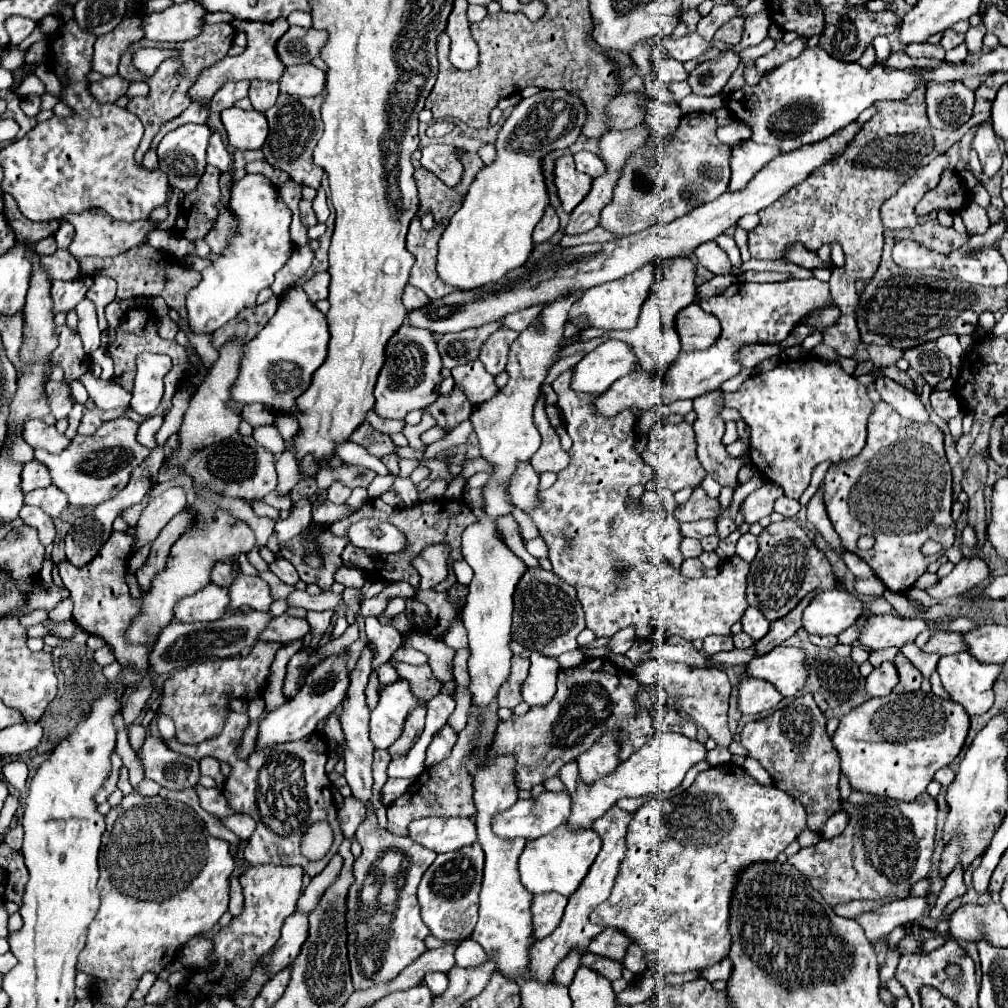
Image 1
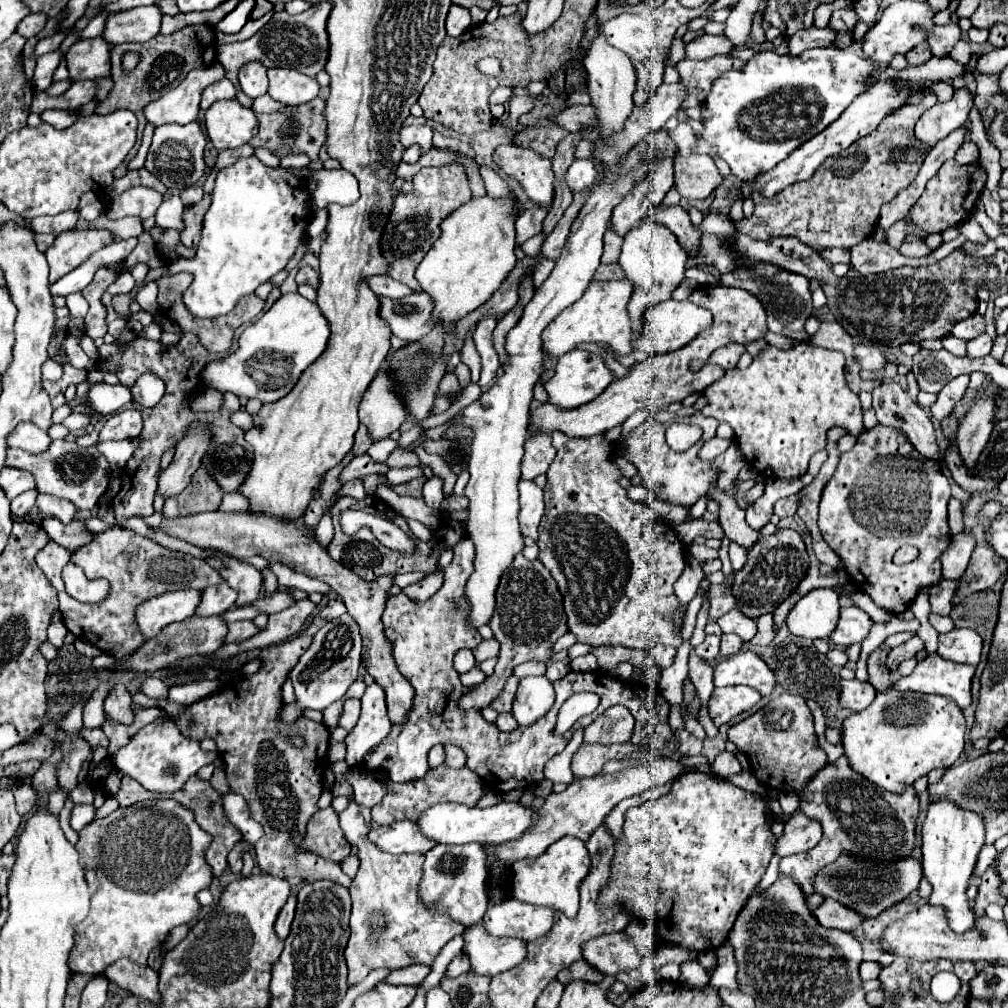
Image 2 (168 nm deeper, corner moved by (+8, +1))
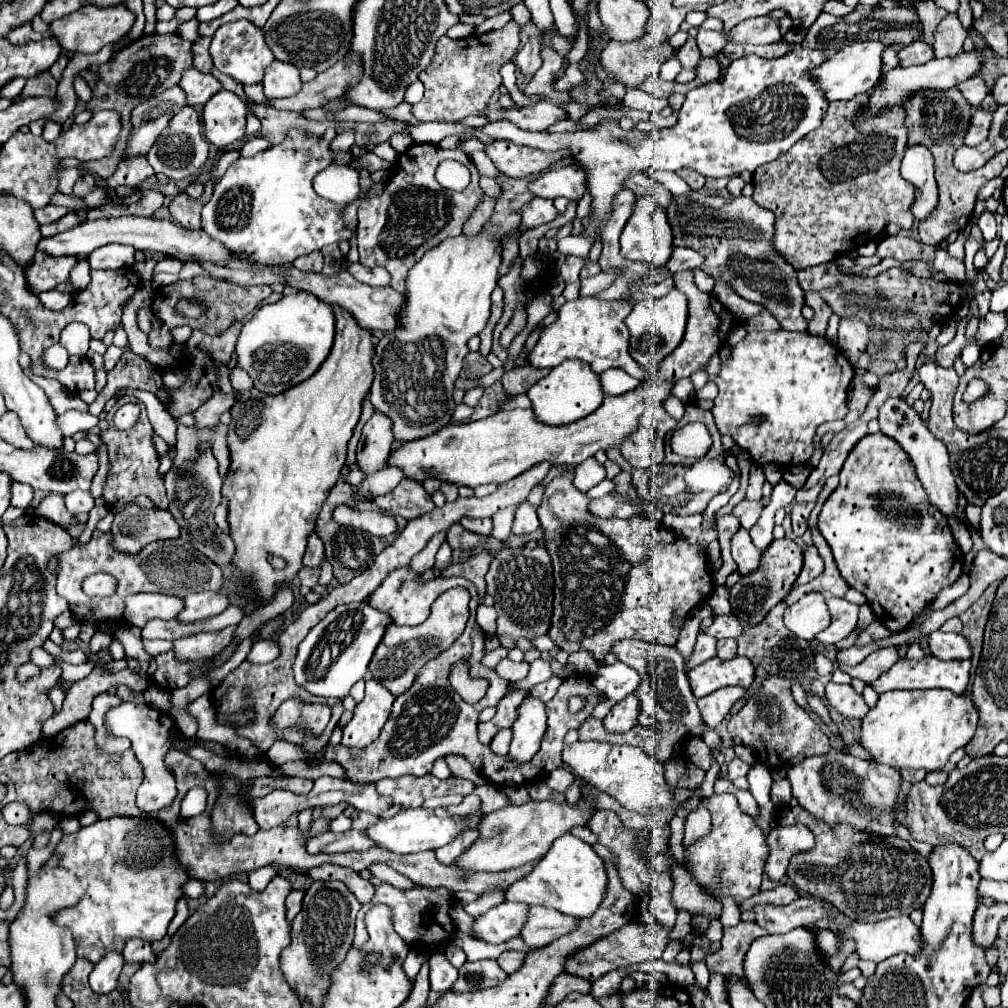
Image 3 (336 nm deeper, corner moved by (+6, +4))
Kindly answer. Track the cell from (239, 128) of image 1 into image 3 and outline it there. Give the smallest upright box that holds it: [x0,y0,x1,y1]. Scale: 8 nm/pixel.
[203,90,245,148]

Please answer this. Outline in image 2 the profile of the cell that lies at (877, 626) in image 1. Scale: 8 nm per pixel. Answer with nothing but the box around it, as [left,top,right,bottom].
[829,605,873,647]

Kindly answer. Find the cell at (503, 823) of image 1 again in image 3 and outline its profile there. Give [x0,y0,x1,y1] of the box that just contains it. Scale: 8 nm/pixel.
[365,808,465,854]

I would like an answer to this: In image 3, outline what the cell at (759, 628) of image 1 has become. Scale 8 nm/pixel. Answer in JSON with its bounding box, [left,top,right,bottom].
[703,614,743,640]

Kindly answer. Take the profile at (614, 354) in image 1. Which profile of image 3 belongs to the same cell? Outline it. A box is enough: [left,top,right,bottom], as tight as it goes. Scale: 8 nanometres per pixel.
[527,362,603,426]

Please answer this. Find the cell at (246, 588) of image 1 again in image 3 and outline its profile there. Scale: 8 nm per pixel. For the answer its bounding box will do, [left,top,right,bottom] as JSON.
[177,592,229,624]

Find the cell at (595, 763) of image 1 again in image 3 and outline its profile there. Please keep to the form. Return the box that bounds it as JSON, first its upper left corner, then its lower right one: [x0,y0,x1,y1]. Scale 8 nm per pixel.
[603,694,639,732]

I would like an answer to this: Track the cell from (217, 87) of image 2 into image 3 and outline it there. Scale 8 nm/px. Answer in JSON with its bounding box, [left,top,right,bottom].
[179,68,223,106]

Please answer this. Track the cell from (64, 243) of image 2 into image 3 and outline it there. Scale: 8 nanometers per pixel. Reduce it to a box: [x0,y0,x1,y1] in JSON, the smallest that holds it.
[25,254,77,294]

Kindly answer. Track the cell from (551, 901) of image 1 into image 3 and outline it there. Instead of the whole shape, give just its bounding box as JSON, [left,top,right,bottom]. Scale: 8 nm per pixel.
[473,902,527,944]

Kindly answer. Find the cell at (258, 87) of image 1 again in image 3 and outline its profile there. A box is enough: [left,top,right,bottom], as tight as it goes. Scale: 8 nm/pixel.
[209,20,275,84]

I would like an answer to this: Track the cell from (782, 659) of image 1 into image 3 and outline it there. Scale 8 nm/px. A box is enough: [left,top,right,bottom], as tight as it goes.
[687,656,755,698]

